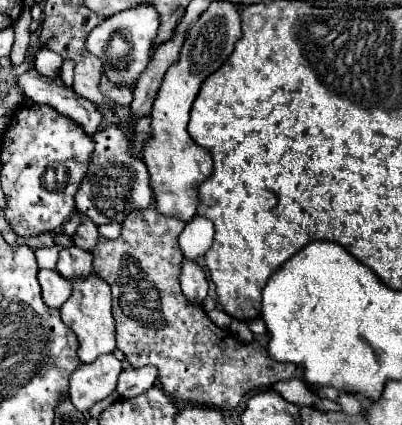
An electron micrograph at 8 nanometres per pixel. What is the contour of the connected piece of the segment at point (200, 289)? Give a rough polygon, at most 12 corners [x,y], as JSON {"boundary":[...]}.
{"boundary":[[183,259],[181,289],[193,305],[203,305],[209,283],[197,263]]}

